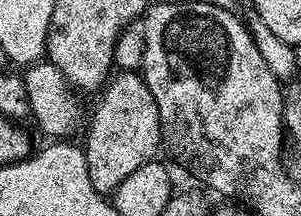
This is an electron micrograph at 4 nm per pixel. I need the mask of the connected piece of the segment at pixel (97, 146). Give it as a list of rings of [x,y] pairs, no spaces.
[[[136,71],[117,72],[103,86],[100,95],[88,125],[88,142],[83,142],[82,148],[90,171],[90,183],[99,193],[112,195],[126,175],[134,175],[138,167],[153,160],[159,154],[156,152],[161,152],[158,103],[154,103],[150,87]]]

